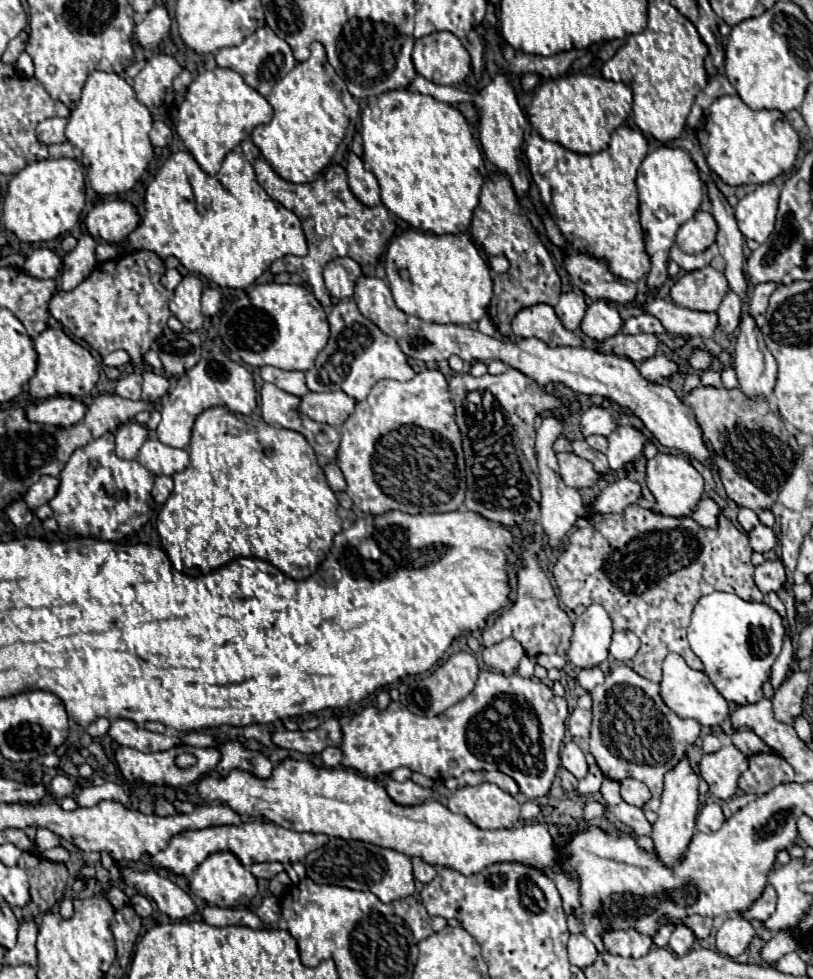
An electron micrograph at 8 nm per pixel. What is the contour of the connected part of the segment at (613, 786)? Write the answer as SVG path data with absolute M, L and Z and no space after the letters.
M603 779L603 787L601 787L601 795L607 801L609 807L615 807L621 803L621 795L619 795L619 783L615 783L613 779Z

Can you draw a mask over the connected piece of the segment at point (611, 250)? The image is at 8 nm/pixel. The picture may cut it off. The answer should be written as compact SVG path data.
M629 125L617 127L613 143L595 155L573 153L559 143L545 141L537 133L527 139L525 155L535 185L551 185L551 207L559 231L577 253L589 253L599 261L607 261L615 277L637 283L651 269L645 251L645 233L639 225L639 199L635 173L647 155L647 139Z

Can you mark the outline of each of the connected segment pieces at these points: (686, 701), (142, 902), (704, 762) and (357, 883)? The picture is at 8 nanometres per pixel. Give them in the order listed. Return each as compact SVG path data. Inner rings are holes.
M669 653L665 657L665 663L663 663L663 681L661 681L661 697L663 697L665 705L671 711L675 711L679 717L693 717L701 725L707 725L707 727L721 725L729 717L729 713L731 713L729 703L715 689L715 685L709 681L709 677L703 671L691 669L685 663L685 659L681 655L677 655L677 653Z
M133 895L131 897L131 905L135 909L135 913L139 917L149 917L153 913L153 907L151 907L151 901L145 897L145 895Z
M725 745L717 753L703 755L699 769L715 797L731 799L737 793L737 777L747 769L747 757L735 745Z
M333 837L329 839L327 845L323 845L317 851L311 851L305 857L305 867L307 867L307 875L317 883L341 885L341 887L349 887L357 891L371 891L383 903L409 897L415 891L413 867L407 855L393 849L383 849L371 843L363 843L363 841L345 841L345 839Z

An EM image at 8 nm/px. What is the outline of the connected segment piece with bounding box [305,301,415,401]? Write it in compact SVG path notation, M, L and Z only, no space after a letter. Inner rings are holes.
M353 301L333 305L327 319L331 325L329 343L319 353L315 367L305 373L307 387L311 391L343 391L355 401L363 401L379 379L409 381L415 377L415 371L409 367L407 357L399 349L397 341L385 335L373 321L363 317Z

